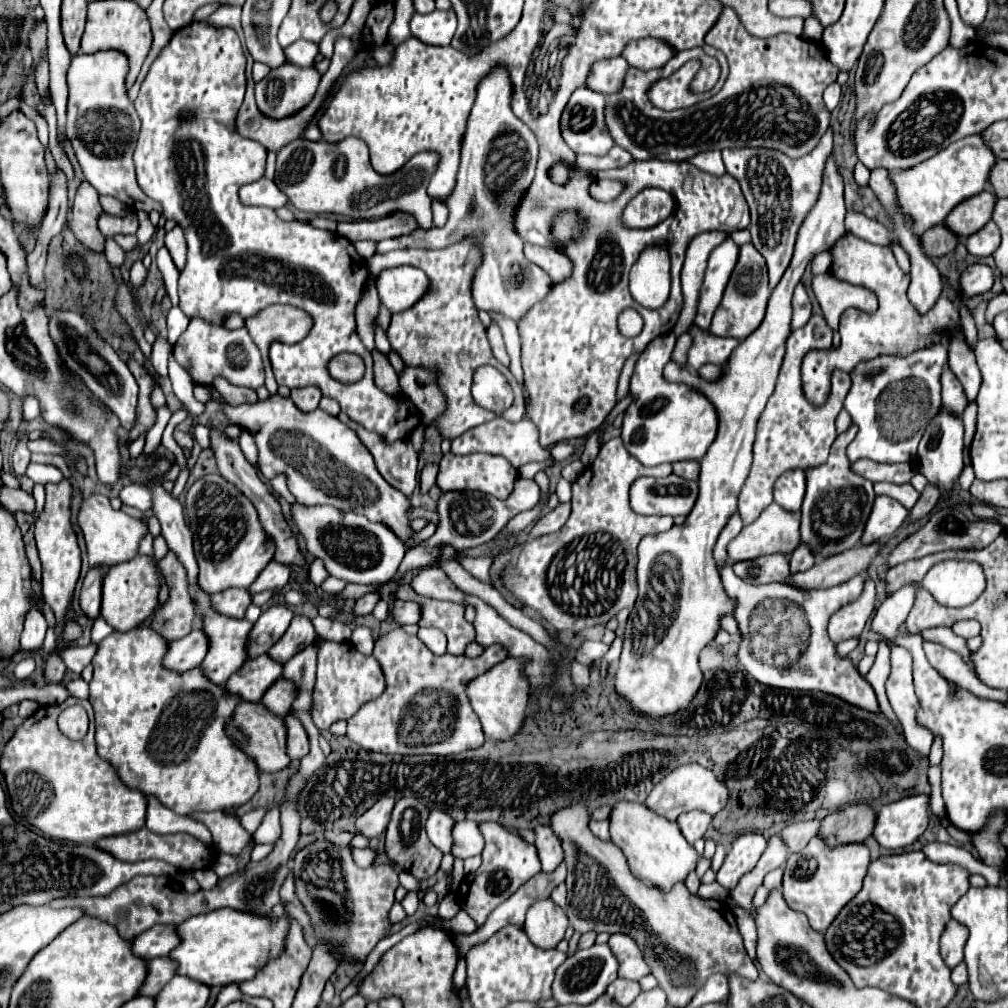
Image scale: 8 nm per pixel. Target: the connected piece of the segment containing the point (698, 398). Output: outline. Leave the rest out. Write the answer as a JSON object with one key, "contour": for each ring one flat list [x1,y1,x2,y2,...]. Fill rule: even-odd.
{"contour":[[659,335,637,359,637,367,631,375,631,393,635,401,625,411,623,441,633,457,643,465,661,465,677,461,701,461,709,445,717,437,719,417,711,401,685,383,669,383,661,377,665,367,665,355,673,351,673,337]]}

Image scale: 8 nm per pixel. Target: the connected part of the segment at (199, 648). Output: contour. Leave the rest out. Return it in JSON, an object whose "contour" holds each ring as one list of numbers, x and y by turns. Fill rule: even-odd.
{"contour":[[193,629,187,637,171,641,165,665,175,671,187,671,199,667,209,651,209,637,203,629]]}

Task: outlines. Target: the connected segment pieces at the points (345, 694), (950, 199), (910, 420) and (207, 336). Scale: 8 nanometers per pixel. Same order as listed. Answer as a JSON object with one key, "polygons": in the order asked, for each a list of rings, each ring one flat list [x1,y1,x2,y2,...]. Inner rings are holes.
{"polygons":[[[325,639,319,643,317,683,313,689,313,723,317,725,317,729,327,731,333,721,349,719,359,709,359,705,379,697,383,689,385,689,383,671,375,661,375,657,361,655,355,647,347,643,341,645]],[[969,135,951,143,947,149,941,149,935,157,893,175,891,179,895,181,901,209,913,217,915,233,921,235,929,227,943,223,957,203,989,189,989,173,995,163,997,157,985,145,983,137]],[[935,343,929,349,921,349,909,357,875,357,859,363,851,371,851,389,845,397,845,409,853,423,859,427,857,437,847,447,849,461,871,459,877,463,917,463,917,447,929,421,941,411,941,373,947,363,947,345]],[[191,319,189,327,177,339,173,351,175,351,175,359,181,365,189,359,189,363,191,363,189,373,191,373,193,381,199,385,211,385,211,377,215,377,215,375,227,377,227,381,231,381,233,385,243,385,243,387,251,387,251,389,261,387,265,381,261,353,255,347,255,343,251,341,245,327,231,331,225,327,207,325,205,321]]]}

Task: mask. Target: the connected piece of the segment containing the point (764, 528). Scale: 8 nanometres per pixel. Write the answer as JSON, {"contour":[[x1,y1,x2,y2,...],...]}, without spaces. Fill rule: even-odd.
{"contour":[[771,503,757,521,753,521,751,525,747,525,727,547,727,553,729,553,729,559,735,563,735,561,741,561,741,559,755,559,755,557,761,557,761,555,769,555,769,553,783,553,783,555,789,555,799,543,799,517,801,513,791,513,791,511,785,511,781,509,777,503]]}

